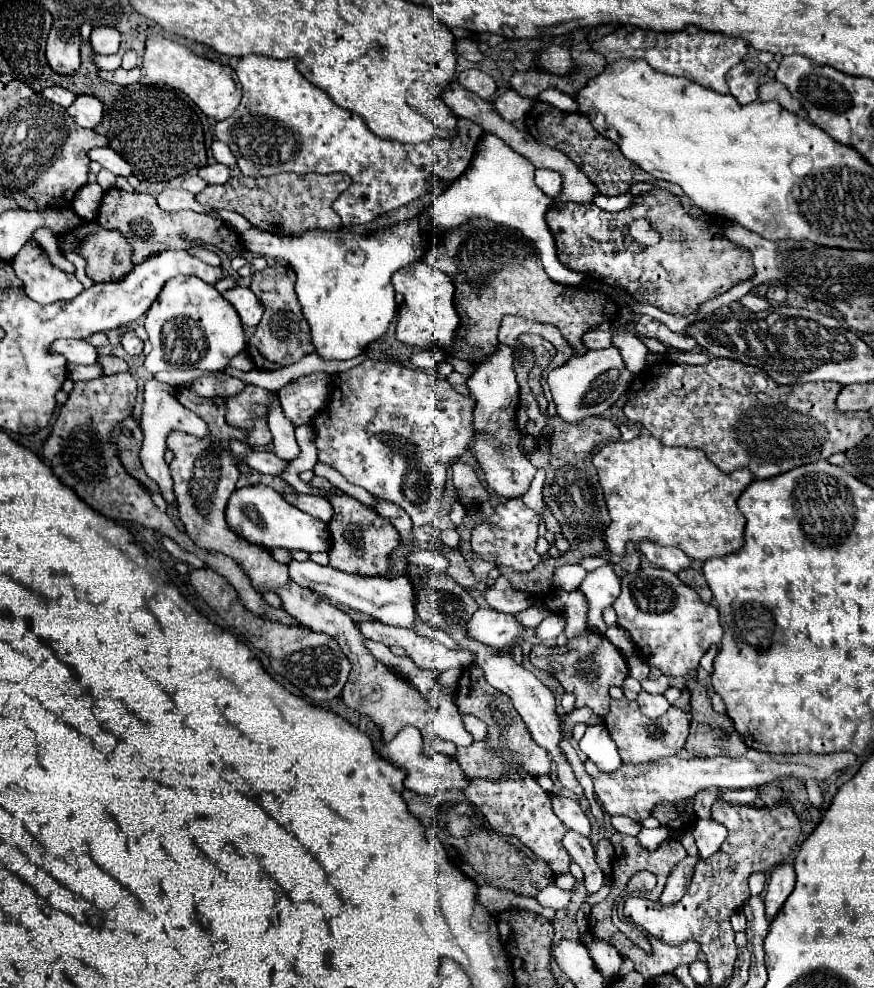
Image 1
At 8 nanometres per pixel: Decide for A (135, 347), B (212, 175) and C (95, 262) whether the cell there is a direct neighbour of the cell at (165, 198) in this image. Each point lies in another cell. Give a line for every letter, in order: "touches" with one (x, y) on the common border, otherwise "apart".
A: apart
B: apart
C: apart

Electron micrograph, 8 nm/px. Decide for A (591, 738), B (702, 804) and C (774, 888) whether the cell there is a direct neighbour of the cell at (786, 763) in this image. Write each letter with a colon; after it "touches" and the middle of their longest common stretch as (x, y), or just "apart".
A: touches (600, 767)
B: touches (708, 789)
C: apart

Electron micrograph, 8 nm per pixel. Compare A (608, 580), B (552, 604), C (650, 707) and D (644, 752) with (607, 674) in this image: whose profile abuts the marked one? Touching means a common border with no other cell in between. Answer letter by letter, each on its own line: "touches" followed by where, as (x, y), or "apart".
A: touches (596, 630)
B: touches (578, 635)
C: apart
D: touches (609, 708)

